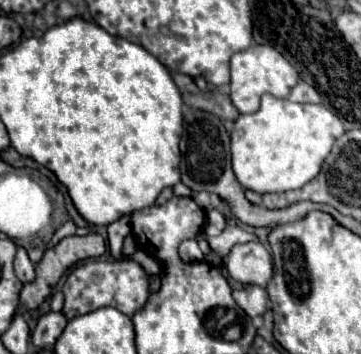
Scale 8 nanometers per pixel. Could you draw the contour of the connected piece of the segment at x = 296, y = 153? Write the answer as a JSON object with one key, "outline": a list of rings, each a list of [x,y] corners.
{"outline":[[[269,93],[261,97],[259,111],[239,115],[231,131],[231,165],[237,181],[255,193],[281,193],[299,189],[311,181],[337,137],[345,133],[343,121],[325,105],[303,105],[277,99]]]}

